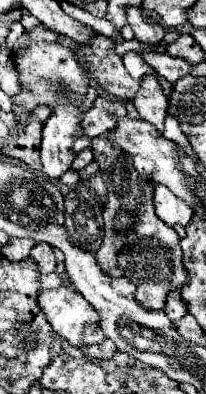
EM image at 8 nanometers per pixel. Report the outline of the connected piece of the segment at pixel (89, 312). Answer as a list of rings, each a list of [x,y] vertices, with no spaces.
[[[42,289],[38,303],[58,335],[80,349],[84,327],[88,323],[100,321],[96,309],[78,291],[72,289]]]

